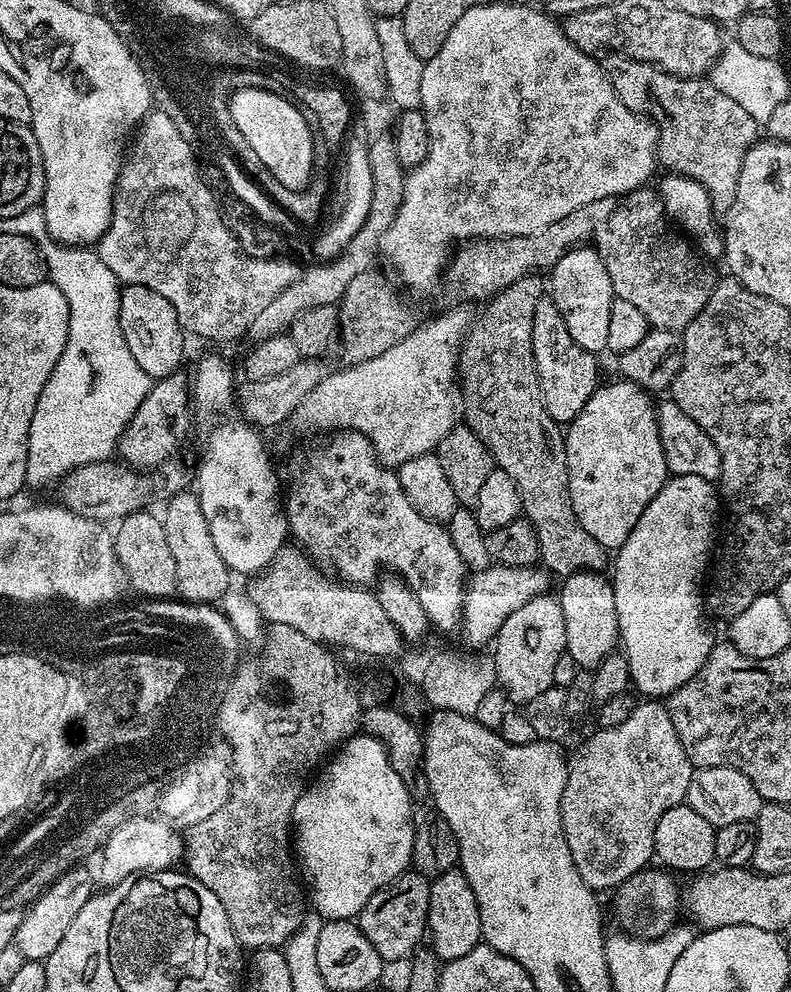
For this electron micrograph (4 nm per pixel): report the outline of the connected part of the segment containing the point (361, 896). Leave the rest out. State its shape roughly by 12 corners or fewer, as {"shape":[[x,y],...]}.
{"shape":[[351,736],[294,802],[321,920],[409,871],[412,795]]}

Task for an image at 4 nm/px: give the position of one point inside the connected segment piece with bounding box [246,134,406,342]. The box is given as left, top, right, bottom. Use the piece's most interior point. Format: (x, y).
(326, 283)

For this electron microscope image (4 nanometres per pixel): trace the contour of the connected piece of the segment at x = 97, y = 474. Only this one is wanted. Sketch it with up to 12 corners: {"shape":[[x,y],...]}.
{"shape":[[112,458],[59,481],[59,503],[119,522],[189,491],[178,459],[137,470]]}

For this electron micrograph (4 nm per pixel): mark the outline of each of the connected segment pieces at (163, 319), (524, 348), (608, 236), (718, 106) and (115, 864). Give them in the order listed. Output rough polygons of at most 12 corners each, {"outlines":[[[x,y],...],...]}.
{"outlines":[[[141,284],[120,290],[120,325],[153,382],[181,371],[174,306]],[[540,276],[460,345],[463,423],[518,486],[553,577],[607,569],[576,521],[532,345]],[[635,188],[594,237],[615,299],[679,333],[713,265]],[[603,57],[656,155],[716,214],[734,202],[758,122],[711,79]],[[148,814],[118,826],[104,844],[98,880],[171,869],[177,829]]]}

